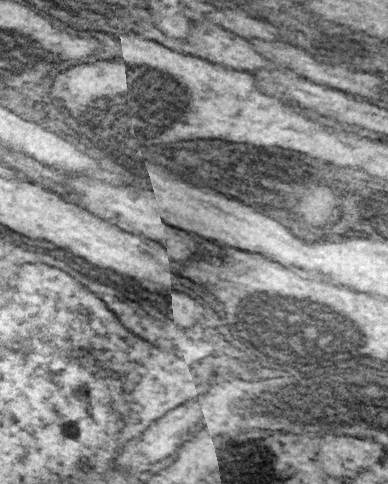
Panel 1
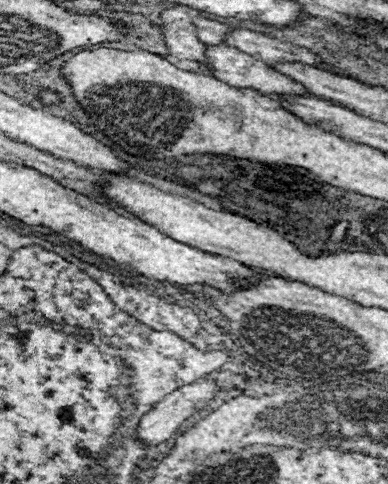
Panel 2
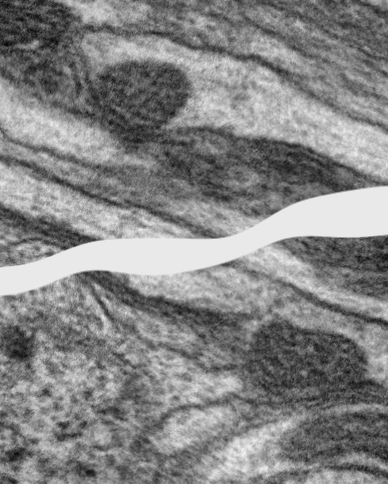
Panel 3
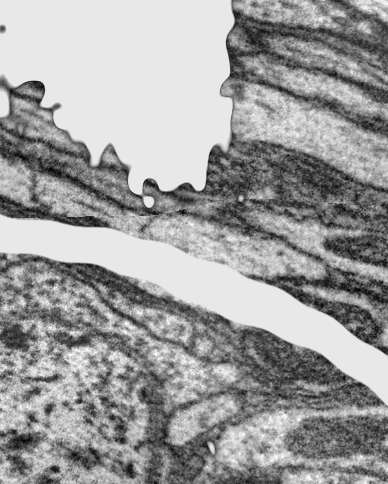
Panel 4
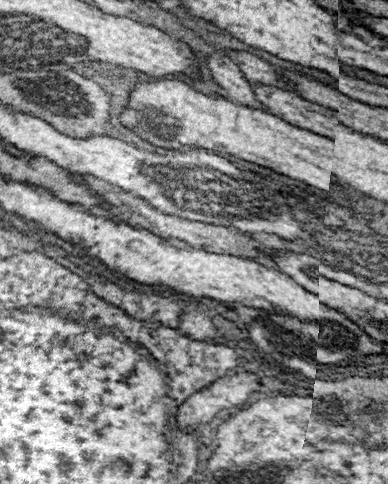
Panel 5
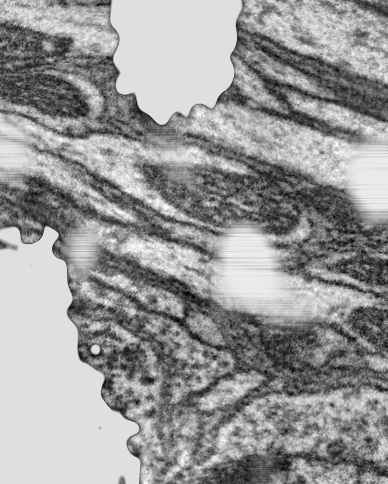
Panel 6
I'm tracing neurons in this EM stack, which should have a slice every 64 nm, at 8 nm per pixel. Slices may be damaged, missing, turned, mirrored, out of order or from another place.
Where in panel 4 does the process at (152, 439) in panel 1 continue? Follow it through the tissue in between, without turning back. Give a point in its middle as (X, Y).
(185, 426)

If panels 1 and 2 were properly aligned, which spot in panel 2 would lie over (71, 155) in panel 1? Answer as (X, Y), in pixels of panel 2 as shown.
(67, 140)

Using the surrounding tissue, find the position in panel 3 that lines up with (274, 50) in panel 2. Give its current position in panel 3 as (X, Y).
(272, 16)

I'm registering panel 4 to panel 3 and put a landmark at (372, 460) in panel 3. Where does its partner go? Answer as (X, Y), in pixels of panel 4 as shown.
(378, 463)

